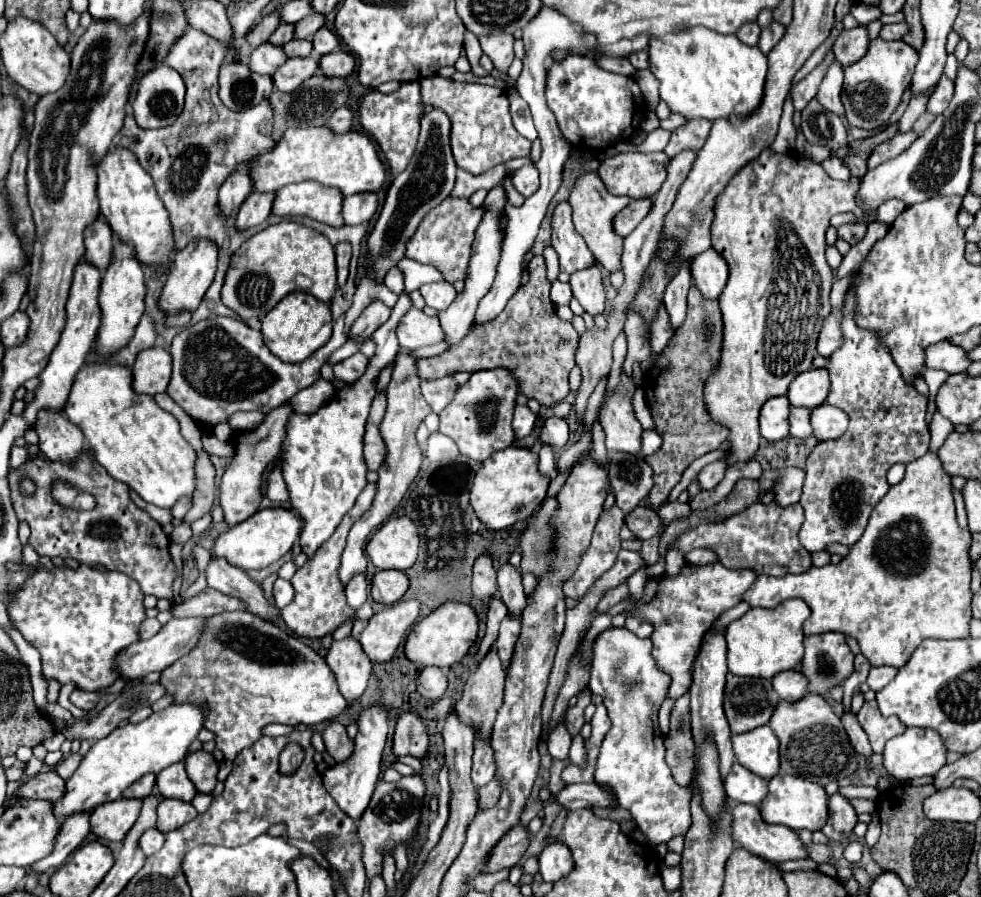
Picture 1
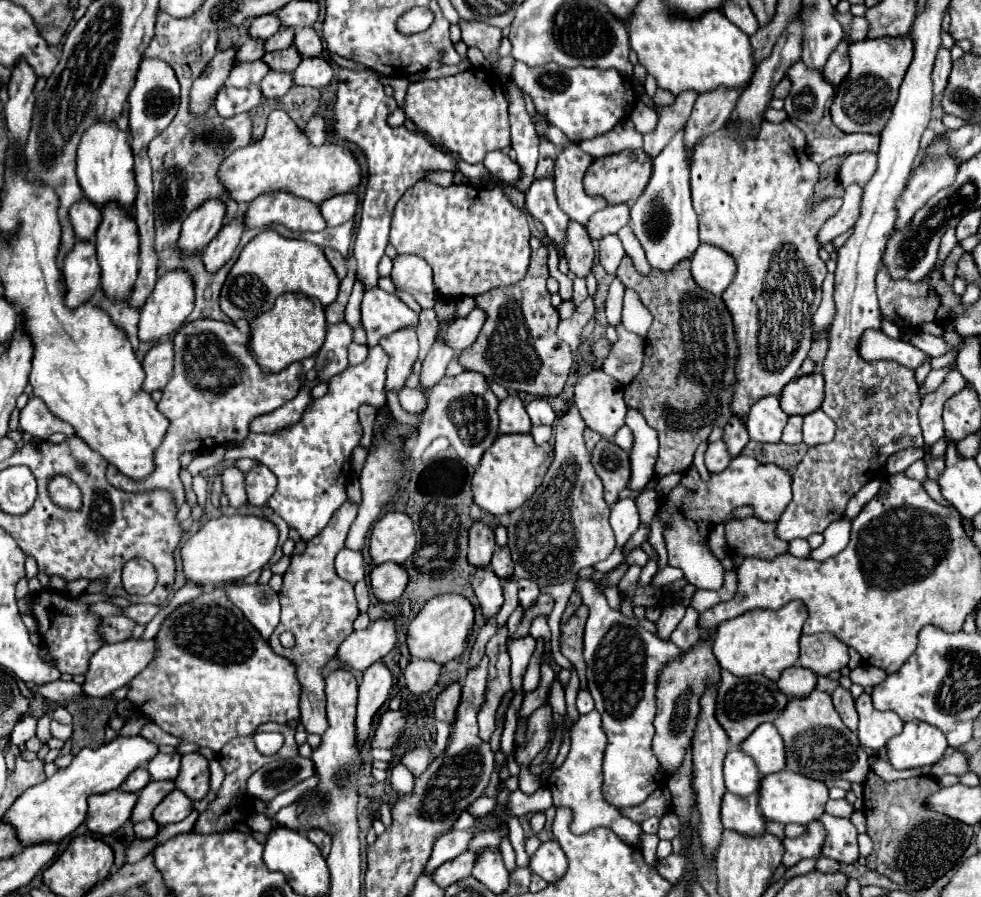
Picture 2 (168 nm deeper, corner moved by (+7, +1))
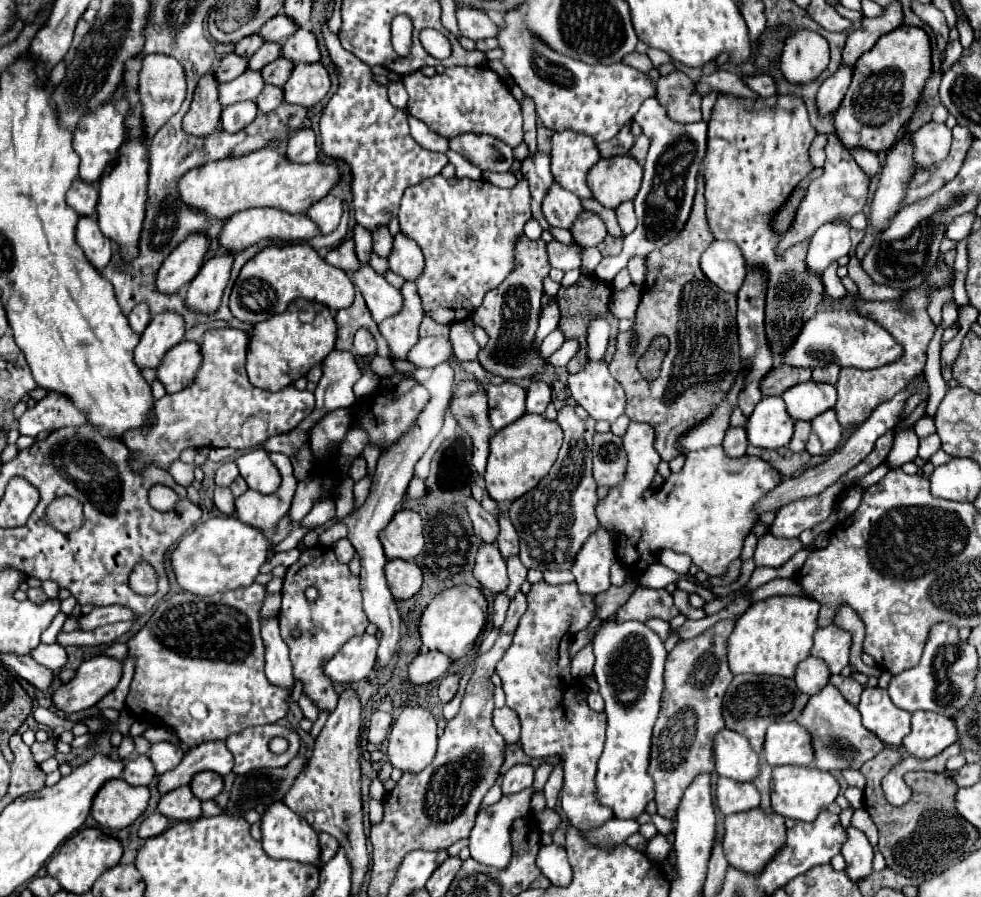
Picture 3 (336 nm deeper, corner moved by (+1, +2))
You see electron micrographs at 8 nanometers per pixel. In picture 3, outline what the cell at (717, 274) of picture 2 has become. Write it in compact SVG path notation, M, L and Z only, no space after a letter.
M714 242L702 254L704 274L722 290L736 294L746 278L746 260L740 248L732 242Z

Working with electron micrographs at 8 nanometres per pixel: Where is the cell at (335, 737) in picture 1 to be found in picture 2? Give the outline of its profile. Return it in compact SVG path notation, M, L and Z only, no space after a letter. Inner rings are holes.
M346 501L334 515L332 521L316 535L312 541L306 543L306 551L302 555L294 555L288 571L284 573L284 585L278 593L282 605L280 625L270 637L270 645L274 653L290 659L298 667L298 679L302 685L300 697L300 721L308 733L324 735L328 729L326 717L326 697L324 697L324 677L322 667L336 655L338 645L354 631L352 623L358 617L354 587L340 579L334 571L334 557L340 549L344 549L346 533L356 519L358 505ZM290 631L296 639L296 645L286 649L280 643L280 633Z

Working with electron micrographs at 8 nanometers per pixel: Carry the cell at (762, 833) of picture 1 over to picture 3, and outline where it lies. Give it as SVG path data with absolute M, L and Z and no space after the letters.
M722 776L718 778L716 800L724 816L760 806L760 794L754 784L738 784L736 780L726 780Z

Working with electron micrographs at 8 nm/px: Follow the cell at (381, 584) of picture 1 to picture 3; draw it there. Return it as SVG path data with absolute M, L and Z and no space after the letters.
M388 560L384 572L388 588L396 600L412 598L422 586L422 570L414 562Z

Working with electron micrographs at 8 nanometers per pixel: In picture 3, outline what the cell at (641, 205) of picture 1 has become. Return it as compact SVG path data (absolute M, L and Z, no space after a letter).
M582 212L582 216L578 216L578 220L574 222L574 228L570 228L570 234L574 236L574 242L582 248L588 246L598 246L606 232L606 224L594 216L592 212Z

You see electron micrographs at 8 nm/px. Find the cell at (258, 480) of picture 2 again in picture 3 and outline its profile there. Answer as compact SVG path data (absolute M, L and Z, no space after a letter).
M250 450L236 458L236 466L240 470L240 476L246 480L246 484L252 490L258 490L262 494L272 494L280 486L280 474L274 468L274 464L268 458L266 450Z

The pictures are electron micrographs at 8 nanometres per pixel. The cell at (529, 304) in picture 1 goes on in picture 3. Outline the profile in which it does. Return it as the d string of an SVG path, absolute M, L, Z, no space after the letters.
M524 234L518 236L518 244L514 246L514 272L494 290L484 296L480 308L474 310L472 320L482 326L490 338L488 346L480 350L478 362L484 366L486 372L494 376L502 376L506 380L520 380L526 376L538 374L546 360L540 358L538 350L532 348L534 334L538 328L540 318L540 298L544 294L542 278L548 276L550 264L546 258L546 244L542 240L530 240Z

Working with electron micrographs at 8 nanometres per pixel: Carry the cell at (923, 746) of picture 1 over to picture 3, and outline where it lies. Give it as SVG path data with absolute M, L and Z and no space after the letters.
M936 712L912 714L912 732L904 738L906 750L916 758L932 758L958 740L954 720Z

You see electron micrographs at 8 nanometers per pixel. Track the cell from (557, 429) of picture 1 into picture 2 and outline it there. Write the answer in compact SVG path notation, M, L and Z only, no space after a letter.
M534 399L528 407L526 407L532 425L554 425L556 421L556 413L552 411L550 403L546 399Z

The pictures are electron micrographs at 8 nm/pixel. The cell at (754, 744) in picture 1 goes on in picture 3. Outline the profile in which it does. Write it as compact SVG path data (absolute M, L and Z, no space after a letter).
M798 722L770 724L764 742L764 758L770 766L812 766L814 748L810 744L810 732Z

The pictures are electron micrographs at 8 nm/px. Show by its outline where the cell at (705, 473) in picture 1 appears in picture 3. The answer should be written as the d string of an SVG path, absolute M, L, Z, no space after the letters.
M732 426L732 428L728 428L722 446L724 446L726 454L732 456L732 458L744 456L744 454L746 454L746 446L748 446L746 430L744 430L742 426Z

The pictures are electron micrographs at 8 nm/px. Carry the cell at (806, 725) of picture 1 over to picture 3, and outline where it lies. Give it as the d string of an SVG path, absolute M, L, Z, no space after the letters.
M828 684L808 700L804 712L798 716L796 722L812 734L812 742L816 750L814 766L826 772L844 770L844 768L858 770L866 760L874 758L878 752L886 748L886 744L882 744L882 740L878 740L874 732L862 726L858 708L850 706L850 702L844 700L844 696L832 684Z

